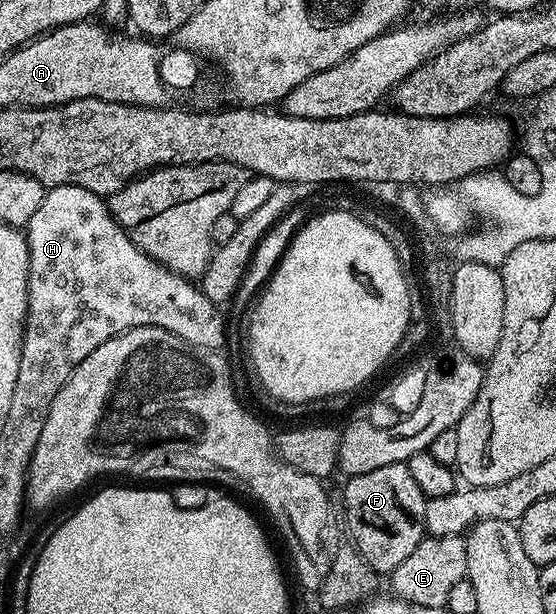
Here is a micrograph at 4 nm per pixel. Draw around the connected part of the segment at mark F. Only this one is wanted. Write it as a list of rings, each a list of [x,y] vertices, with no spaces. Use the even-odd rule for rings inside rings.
[[[406,463],[381,465],[381,469],[372,469],[370,473],[352,475],[346,482],[343,507],[347,510],[345,531],[351,534],[350,542],[375,571],[395,571],[425,538],[423,522],[428,500],[417,489],[417,481],[413,481]]]

